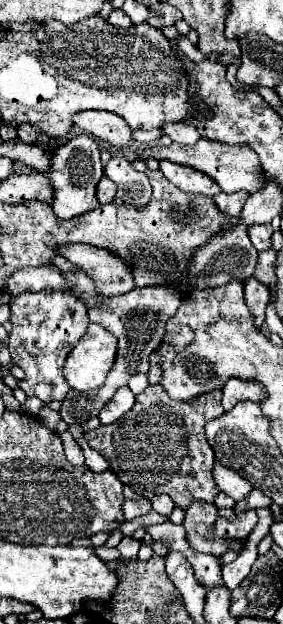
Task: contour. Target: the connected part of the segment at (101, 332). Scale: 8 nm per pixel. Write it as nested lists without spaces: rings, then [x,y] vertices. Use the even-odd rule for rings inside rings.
[[[90,323],[78,345],[68,353],[64,363],[64,379],[72,389],[88,391],[98,389],[108,369],[114,363],[116,337],[104,327]]]

